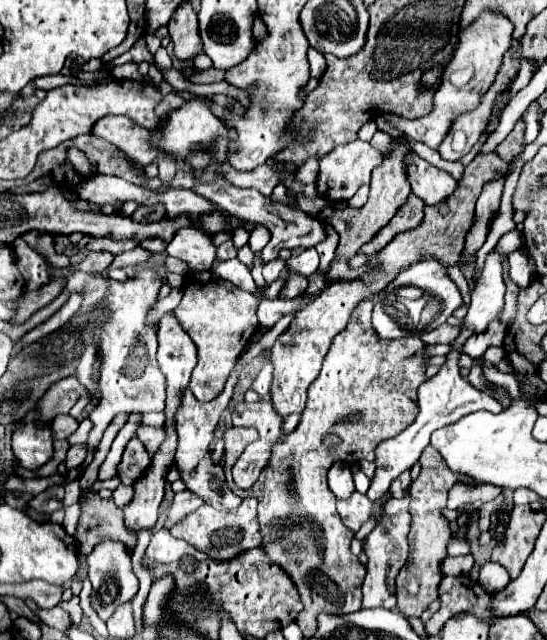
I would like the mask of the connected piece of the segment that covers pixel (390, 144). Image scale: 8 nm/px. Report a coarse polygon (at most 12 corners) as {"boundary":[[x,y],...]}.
{"boundary":[[374,133],[384,161],[362,209],[320,211],[340,235],[326,285],[372,270],[348,259],[406,203],[406,135]]}

